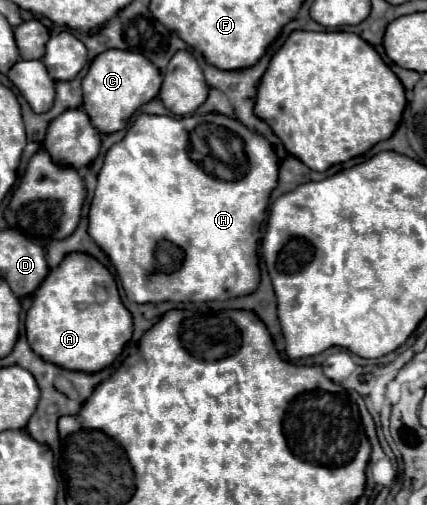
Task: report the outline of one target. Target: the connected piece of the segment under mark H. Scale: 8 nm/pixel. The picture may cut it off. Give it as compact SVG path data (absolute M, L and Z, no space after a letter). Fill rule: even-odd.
M140 114L126 136L114 144L104 158L104 166L98 174L98 186L90 206L90 226L88 234L94 242L108 254L112 266L116 268L118 280L128 300L138 304L146 302L210 302L210 300L230 300L238 296L252 294L260 284L258 266L258 240L260 226L266 220L270 192L278 186L278 156L274 154L270 142L258 132L246 128L236 118L222 114L206 116L154 116ZM202 122L212 122L218 126L228 126L244 140L244 152L248 158L248 172L240 180L220 180L206 174L192 158L188 150L190 130ZM162 240L178 244L184 248L184 264L172 274L154 272L154 246Z

